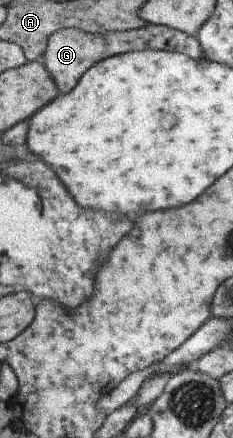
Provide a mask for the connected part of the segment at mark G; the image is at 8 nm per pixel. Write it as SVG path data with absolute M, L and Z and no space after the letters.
M149 25L121 32L107 32L105 34L85 33L73 28L63 28L49 35L45 52L39 59L45 71L49 73L49 79L57 87L57 96L69 93L81 75L95 63L103 59L141 50L169 51L184 54L190 59L202 59L199 43L194 36L189 36L181 31L161 25Z

